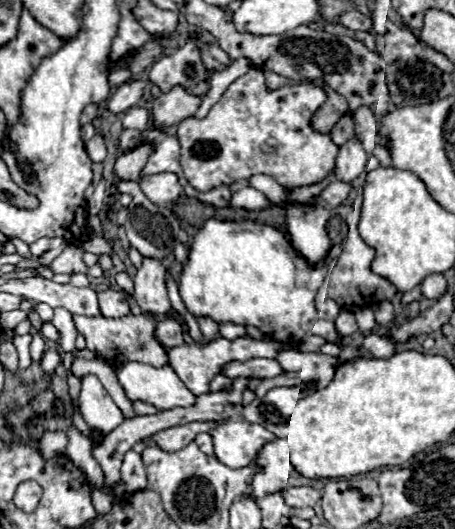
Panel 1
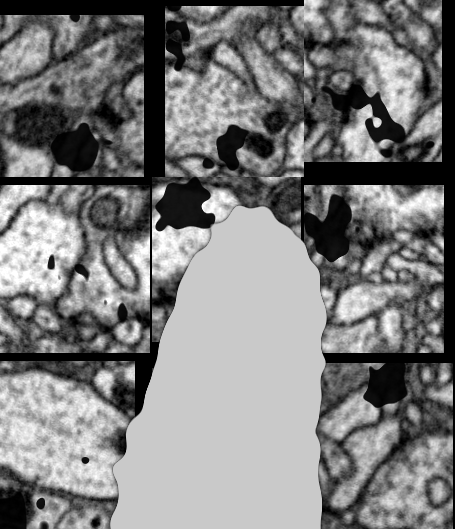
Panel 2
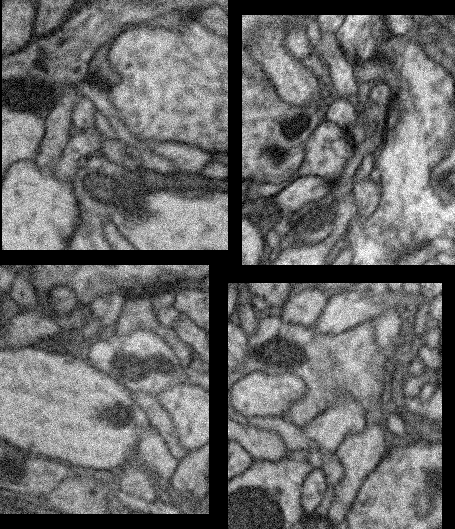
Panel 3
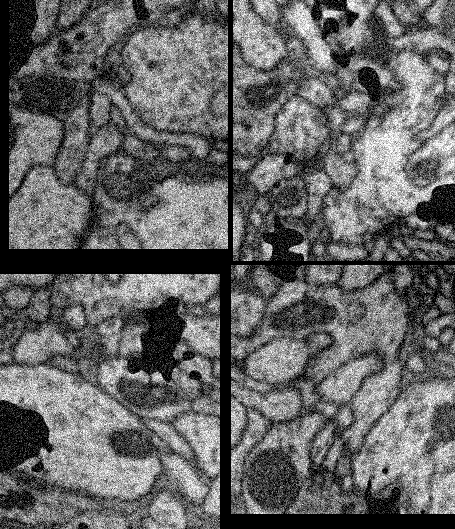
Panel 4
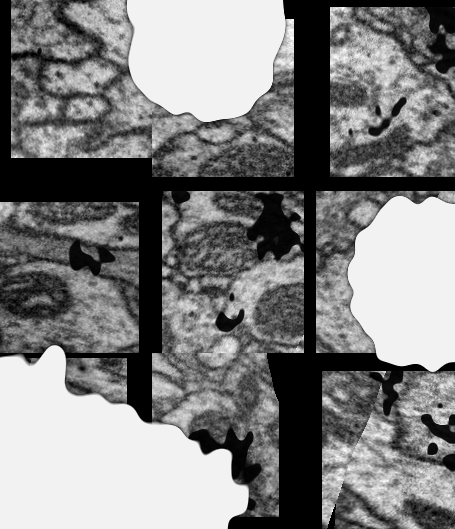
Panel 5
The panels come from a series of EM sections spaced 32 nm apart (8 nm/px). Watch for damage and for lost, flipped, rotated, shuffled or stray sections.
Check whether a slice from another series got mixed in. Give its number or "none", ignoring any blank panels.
5

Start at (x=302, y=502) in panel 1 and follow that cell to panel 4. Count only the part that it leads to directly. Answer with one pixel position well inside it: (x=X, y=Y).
(x=166, y=509)

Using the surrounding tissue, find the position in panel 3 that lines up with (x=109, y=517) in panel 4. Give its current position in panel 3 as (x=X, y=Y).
(x=86, y=486)

